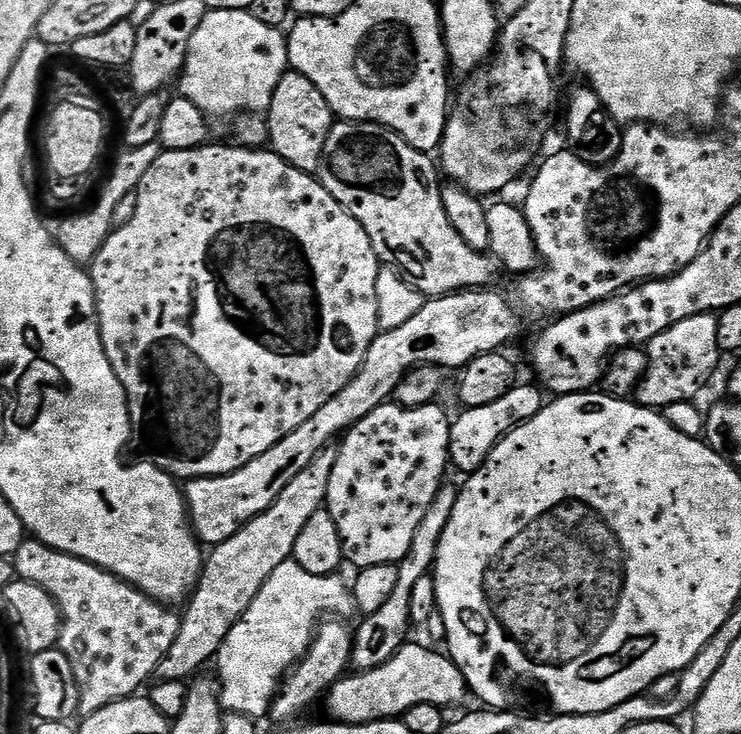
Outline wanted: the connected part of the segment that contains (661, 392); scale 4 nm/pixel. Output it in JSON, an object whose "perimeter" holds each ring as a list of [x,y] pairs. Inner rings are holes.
{"perimeter":[[[712,312],[686,318],[670,330],[662,330],[646,346],[648,363],[634,388],[634,400],[646,408],[662,410],[674,402],[695,401],[704,380],[712,376],[716,363],[722,359],[718,346],[718,319]]]}

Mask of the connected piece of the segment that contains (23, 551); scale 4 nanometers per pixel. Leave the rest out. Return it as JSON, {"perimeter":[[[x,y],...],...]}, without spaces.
{"perimeter":[[[25,538],[22,546],[18,546],[14,563],[17,577],[42,586],[42,590],[54,598],[62,614],[64,625],[60,631],[58,647],[62,654],[66,654],[66,658],[70,658],[74,682],[78,682],[78,712],[81,717],[102,710],[102,706],[110,706],[110,702],[137,695],[155,677],[158,662],[162,662],[166,650],[174,646],[174,638],[180,629],[180,616],[172,613],[171,607],[158,600],[151,600],[133,584],[118,579],[113,572],[107,572],[105,568],[94,566],[77,556],[60,552],[35,538]]]}

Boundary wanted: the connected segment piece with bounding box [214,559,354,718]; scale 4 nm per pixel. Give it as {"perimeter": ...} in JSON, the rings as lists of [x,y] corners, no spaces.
{"perimeter":[[[291,559],[282,562],[258,590],[258,598],[250,602],[246,614],[226,634],[226,642],[216,652],[214,669],[220,675],[218,695],[224,712],[237,712],[253,718],[267,717],[277,691],[297,660],[312,645],[318,627],[316,616],[331,614],[336,618],[353,615],[352,590],[340,581],[339,575],[306,574],[302,566]]]}

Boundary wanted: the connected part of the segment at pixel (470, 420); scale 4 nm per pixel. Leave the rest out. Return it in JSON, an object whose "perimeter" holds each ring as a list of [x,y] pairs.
{"perimeter":[[[517,382],[510,390],[506,390],[506,394],[502,394],[502,398],[489,402],[487,406],[464,408],[461,416],[451,421],[448,459],[453,469],[456,467],[463,474],[477,472],[486,462],[490,450],[494,450],[494,446],[507,432],[514,431],[518,425],[525,424],[540,413],[546,403],[546,396],[535,383],[532,384]]]}

